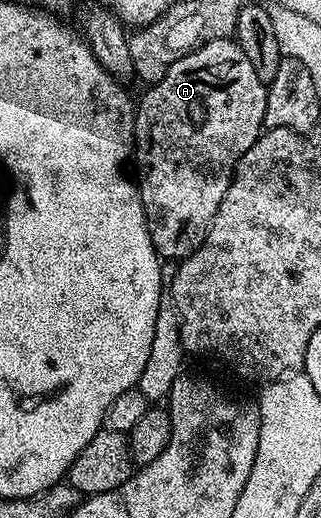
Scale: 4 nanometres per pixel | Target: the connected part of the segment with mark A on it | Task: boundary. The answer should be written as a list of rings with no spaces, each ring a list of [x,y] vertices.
[[[220,38],[175,60],[165,75],[146,90],[149,91],[142,96],[141,102],[139,98],[135,106],[133,140],[135,158],[137,154],[136,181],[147,228],[151,232],[151,244],[162,260],[190,258],[205,243],[215,212],[219,212],[219,204],[223,204],[223,196],[233,179],[237,161],[263,133],[267,86],[259,80],[259,76],[255,76],[251,60],[243,56],[236,41]]]

